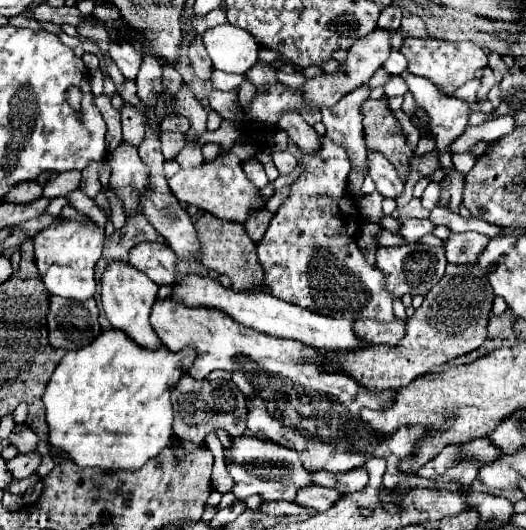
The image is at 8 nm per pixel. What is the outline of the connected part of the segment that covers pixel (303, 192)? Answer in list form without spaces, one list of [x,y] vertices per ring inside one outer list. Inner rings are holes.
[[[321,137],[321,151],[315,155],[303,155],[301,165],[307,169],[297,181],[291,183],[293,191],[289,199],[275,213],[263,241],[257,245],[259,263],[265,269],[265,285],[271,293],[283,301],[293,305],[311,309],[313,313],[337,317],[337,319],[373,319],[381,323],[393,321],[393,299],[385,289],[385,277],[373,265],[365,261],[363,251],[357,247],[357,231],[359,231],[359,209],[353,205],[351,195],[347,191],[347,175],[351,171],[351,163],[345,155],[343,147],[337,147],[331,139]]]

